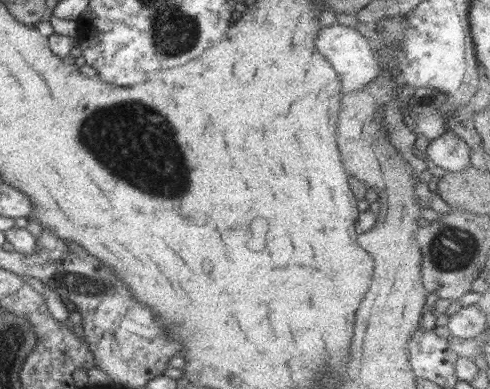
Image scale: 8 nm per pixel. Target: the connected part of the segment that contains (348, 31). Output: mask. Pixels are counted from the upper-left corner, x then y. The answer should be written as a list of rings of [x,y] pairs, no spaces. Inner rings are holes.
[[[338,22],[332,26],[323,27],[321,34],[317,34],[315,49],[329,61],[339,75],[343,93],[359,90],[362,86],[373,82],[382,67],[373,44],[355,29],[341,26]]]

